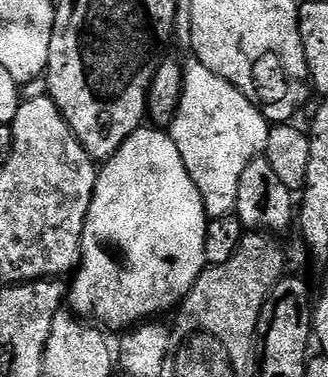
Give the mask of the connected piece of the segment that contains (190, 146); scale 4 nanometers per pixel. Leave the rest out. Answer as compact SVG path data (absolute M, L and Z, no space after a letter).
M186 61L183 69L183 96L171 127L173 143L179 148L179 156L183 156L183 164L195 188L199 188L206 215L209 218L227 216L237 208L239 176L243 176L251 160L264 155L271 123L239 88L211 72L203 63Z

